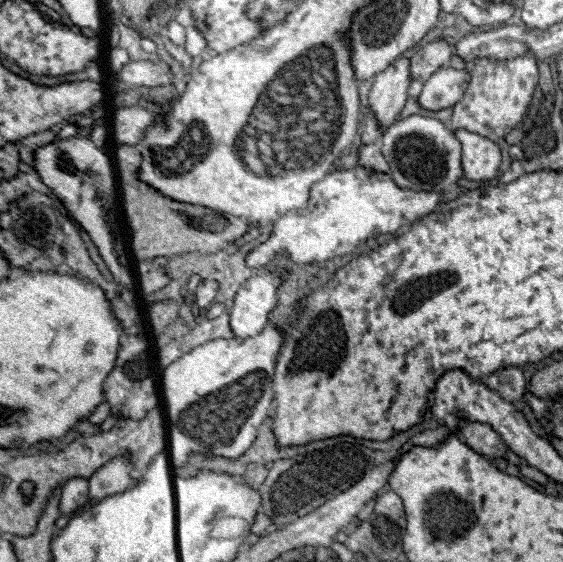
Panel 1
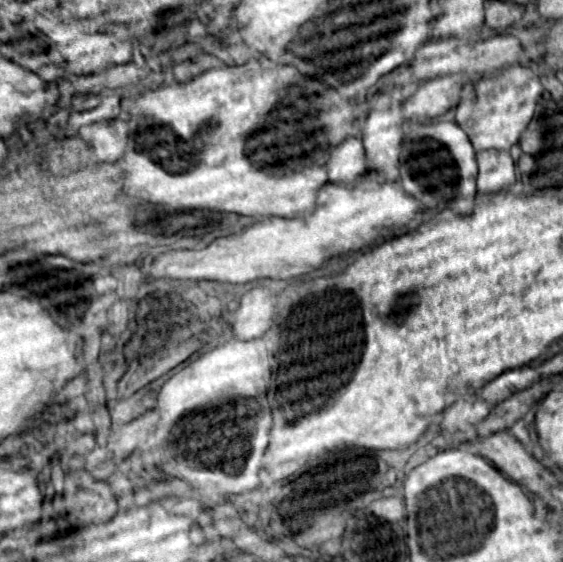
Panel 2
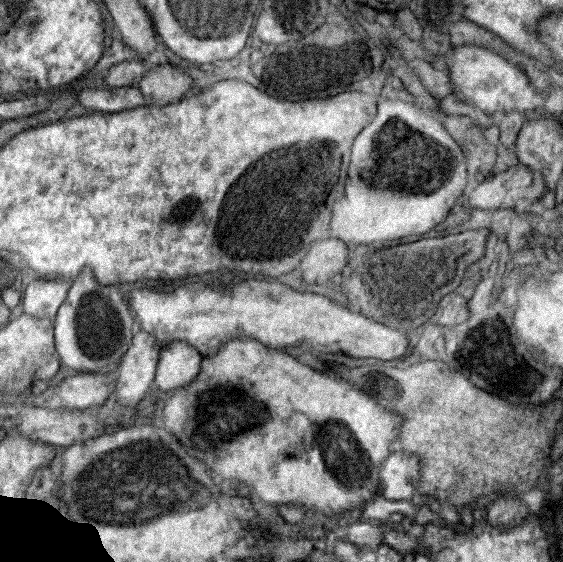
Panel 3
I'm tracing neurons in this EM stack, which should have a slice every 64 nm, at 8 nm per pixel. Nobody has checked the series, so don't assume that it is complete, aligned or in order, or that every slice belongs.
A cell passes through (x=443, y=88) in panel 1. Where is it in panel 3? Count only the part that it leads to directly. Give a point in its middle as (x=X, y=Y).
(x=86, y=390)

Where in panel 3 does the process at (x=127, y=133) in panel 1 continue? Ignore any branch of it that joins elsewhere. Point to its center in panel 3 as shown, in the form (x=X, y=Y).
(x=399, y=477)

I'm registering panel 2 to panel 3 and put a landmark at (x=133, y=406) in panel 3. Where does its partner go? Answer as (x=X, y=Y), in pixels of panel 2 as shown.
(x=372, y=109)

